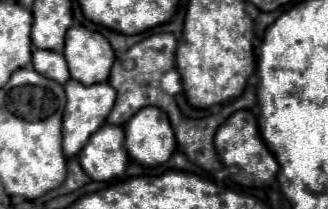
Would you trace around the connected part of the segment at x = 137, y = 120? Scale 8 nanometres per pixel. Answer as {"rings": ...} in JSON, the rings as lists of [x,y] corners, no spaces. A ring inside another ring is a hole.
{"rings":[[[146,106],[136,112],[126,122],[124,132],[130,158],[142,166],[160,166],[176,150],[174,130],[168,116],[156,106]]]}

